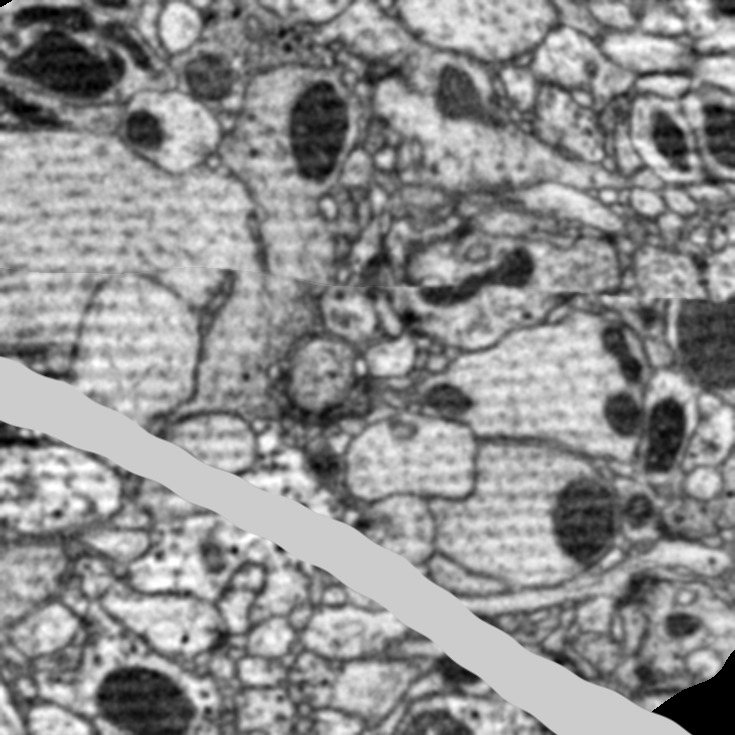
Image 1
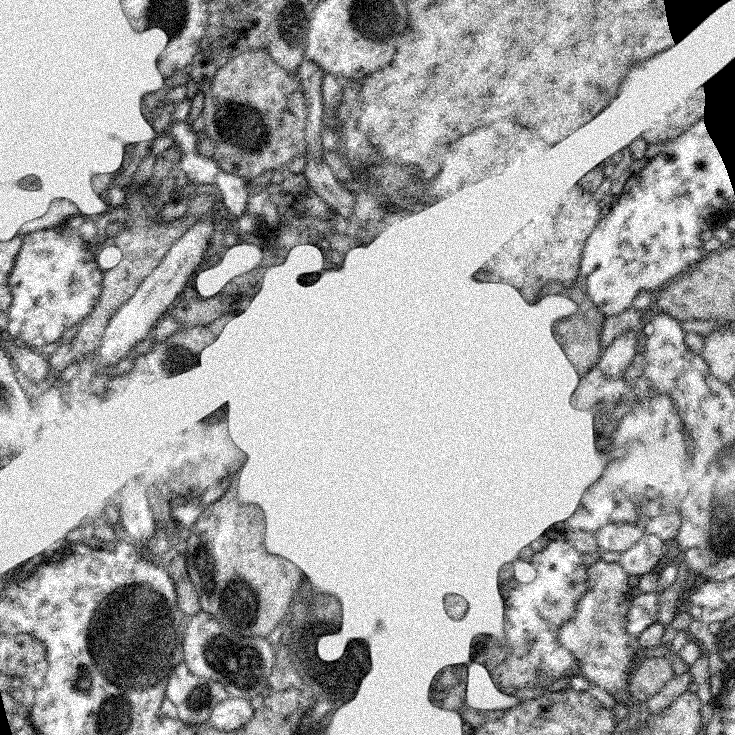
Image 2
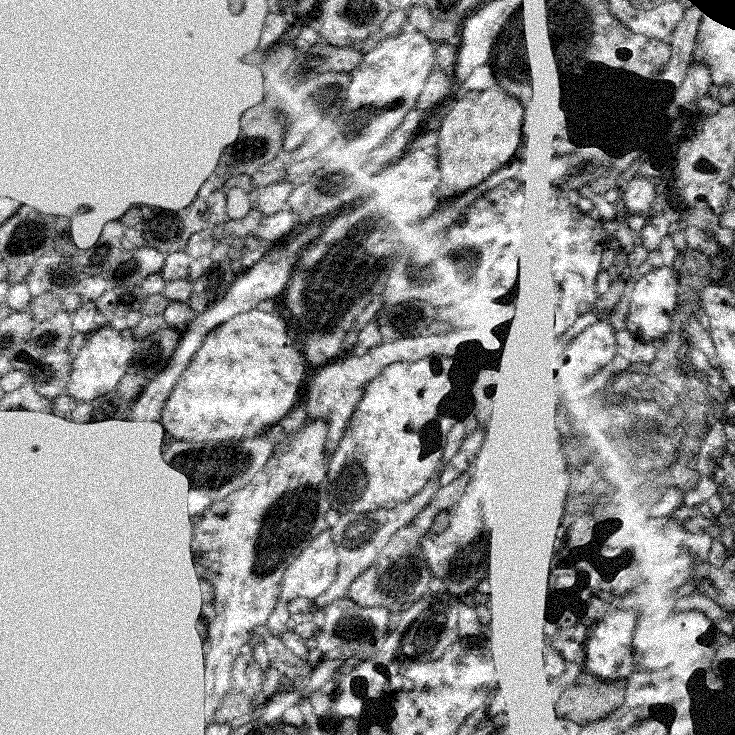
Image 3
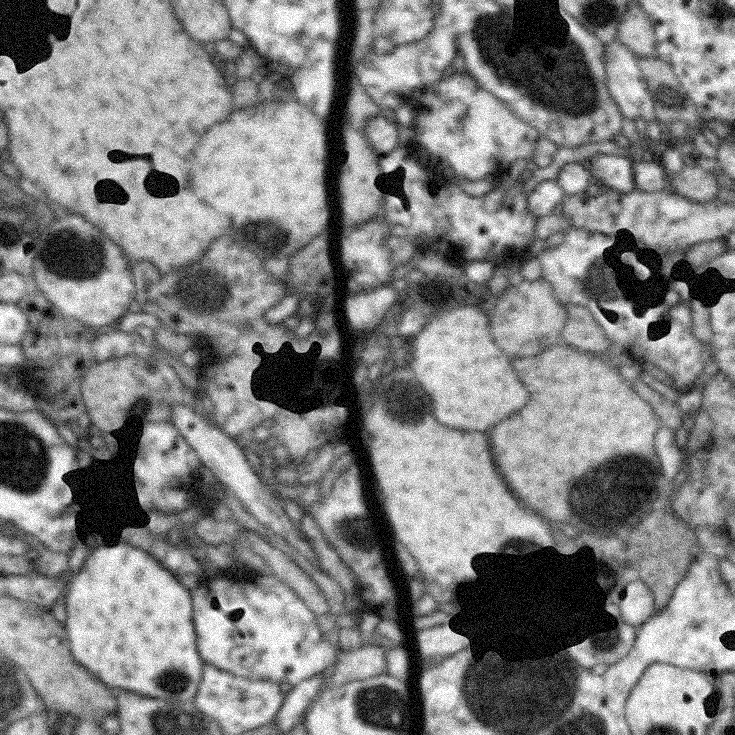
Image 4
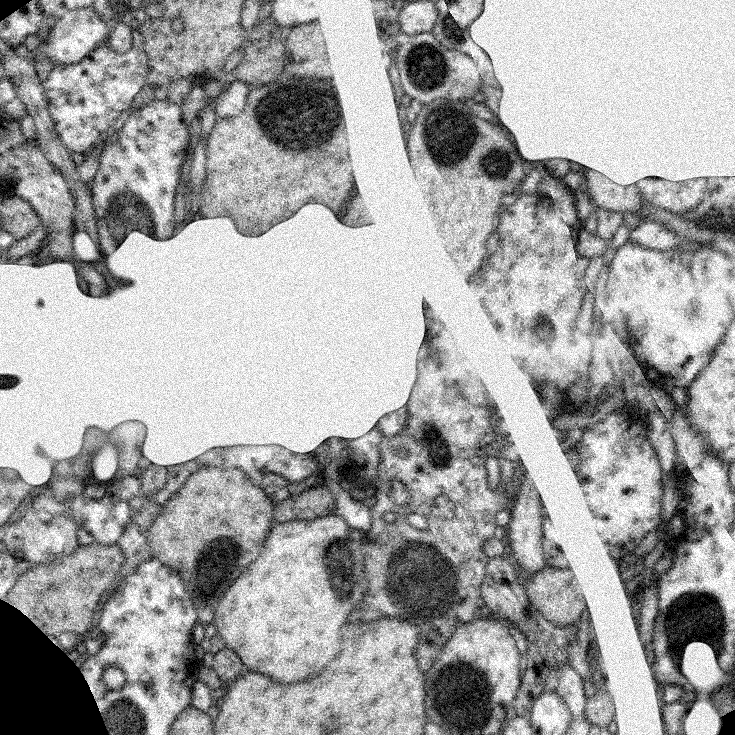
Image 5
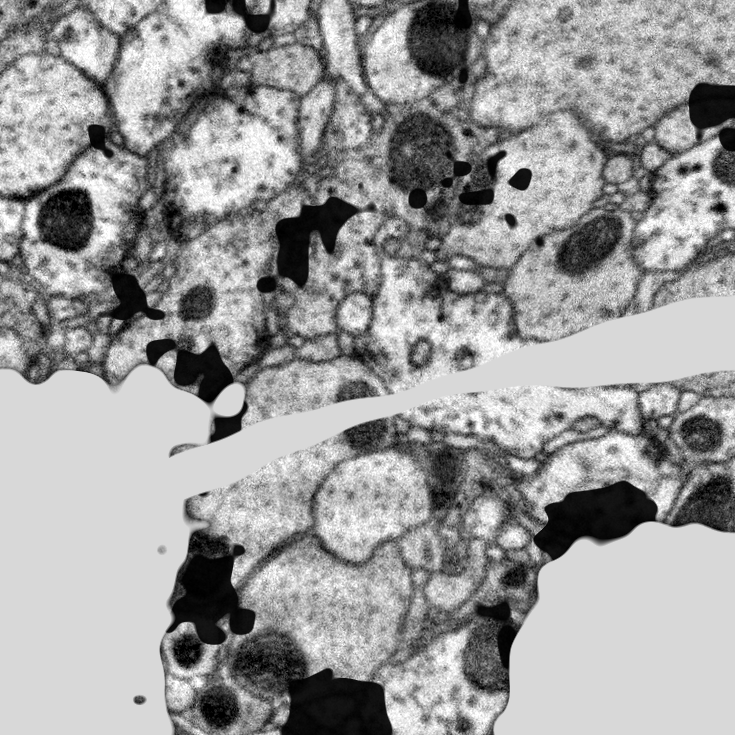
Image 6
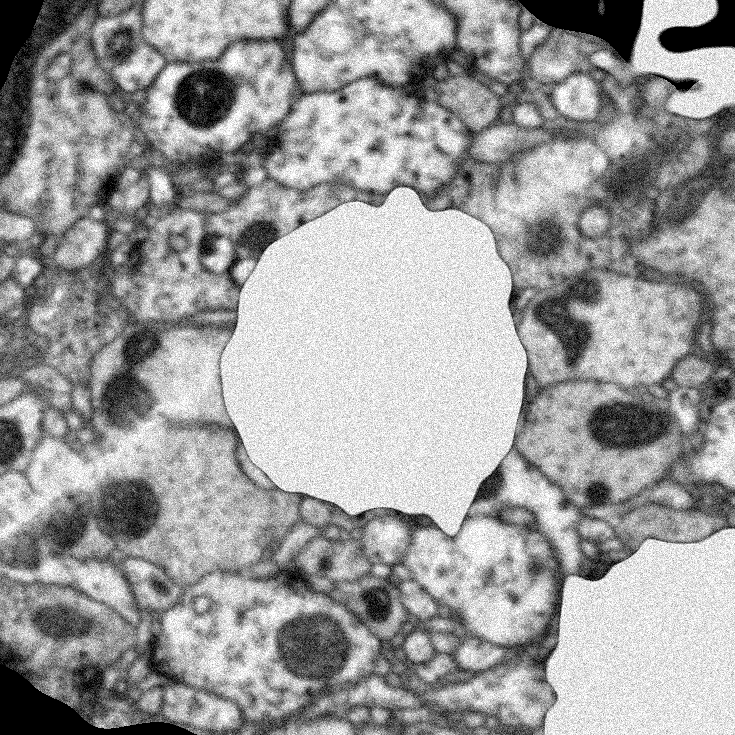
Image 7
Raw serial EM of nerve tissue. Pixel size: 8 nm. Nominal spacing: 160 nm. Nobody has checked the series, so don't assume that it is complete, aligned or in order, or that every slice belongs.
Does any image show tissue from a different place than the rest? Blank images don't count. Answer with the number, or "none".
3

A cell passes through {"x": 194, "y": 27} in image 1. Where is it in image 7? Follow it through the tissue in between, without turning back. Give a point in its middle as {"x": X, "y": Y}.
{"x": 576, "y": 98}

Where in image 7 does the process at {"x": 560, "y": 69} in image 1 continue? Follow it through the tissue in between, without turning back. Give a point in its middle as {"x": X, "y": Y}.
{"x": 137, "y": 71}

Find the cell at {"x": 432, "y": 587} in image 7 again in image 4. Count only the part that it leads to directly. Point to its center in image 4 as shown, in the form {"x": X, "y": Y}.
{"x": 464, "y": 125}

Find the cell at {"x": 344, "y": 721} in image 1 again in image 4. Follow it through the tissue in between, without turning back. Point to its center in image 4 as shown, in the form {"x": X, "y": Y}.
{"x": 617, "y": 172}

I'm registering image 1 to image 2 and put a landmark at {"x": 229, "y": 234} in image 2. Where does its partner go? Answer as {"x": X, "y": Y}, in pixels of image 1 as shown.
{"x": 400, "y": 194}

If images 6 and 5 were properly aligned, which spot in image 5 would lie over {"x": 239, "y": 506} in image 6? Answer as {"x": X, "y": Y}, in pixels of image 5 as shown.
{"x": 447, "y": 214}

